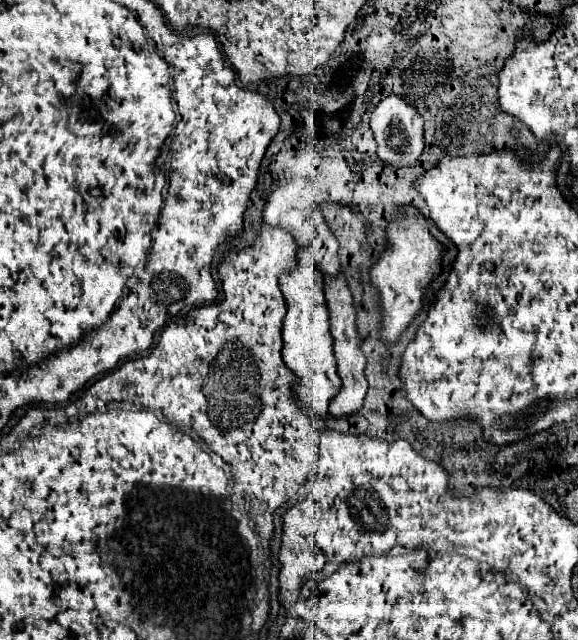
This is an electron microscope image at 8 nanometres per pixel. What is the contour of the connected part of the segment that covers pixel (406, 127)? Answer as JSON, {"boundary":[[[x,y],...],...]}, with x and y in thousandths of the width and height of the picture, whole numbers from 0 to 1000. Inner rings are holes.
{"boundary":[[[682,147],[661,153],[661,159],[654,159],[654,166],[647,169],[640,181],[640,197],[654,222],[654,247],[661,247],[664,253],[678,259],[716,259],[720,256],[720,250],[727,247],[734,234],[734,216],[730,216],[734,188],[713,163],[706,163],[699,153],[682,150]]]}

